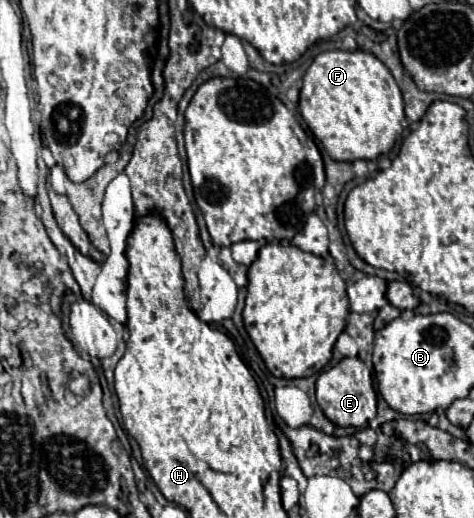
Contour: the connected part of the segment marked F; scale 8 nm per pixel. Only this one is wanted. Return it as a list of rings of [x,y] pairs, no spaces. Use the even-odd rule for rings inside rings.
[[[325,51],[319,53],[309,65],[299,99],[299,111],[311,129],[311,133],[323,143],[327,153],[335,161],[355,161],[355,159],[377,159],[383,153],[389,153],[395,139],[403,133],[403,97],[393,81],[393,75],[385,67],[385,63],[367,51]]]

